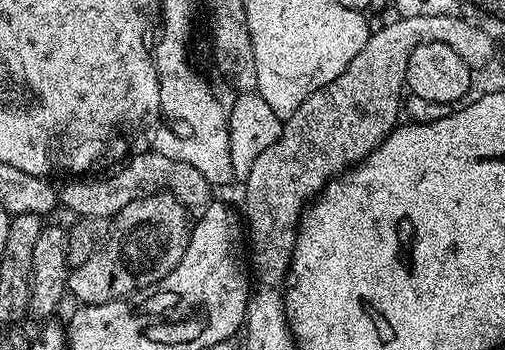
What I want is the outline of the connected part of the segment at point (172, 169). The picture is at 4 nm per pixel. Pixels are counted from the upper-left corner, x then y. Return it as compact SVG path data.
M146 149L142 155L135 155L118 167L112 175L84 181L69 181L65 188L60 188L60 202L74 211L74 216L103 217L107 220L112 220L114 215L127 209L131 201L139 201L145 195L156 195L159 191L169 192L190 209L204 208L205 204L210 202L211 185L205 180L203 173L199 173L199 169L175 161L171 157L163 157L163 153L152 149Z

